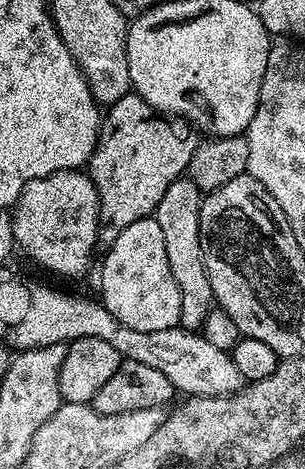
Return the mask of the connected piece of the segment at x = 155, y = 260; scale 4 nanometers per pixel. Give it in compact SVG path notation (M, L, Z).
M153 217L128 223L113 234L114 242L102 261L102 294L100 300L120 323L132 327L132 331L168 331L178 325L180 319L180 287L168 271L168 254L164 251L164 239L160 235L160 223Z

